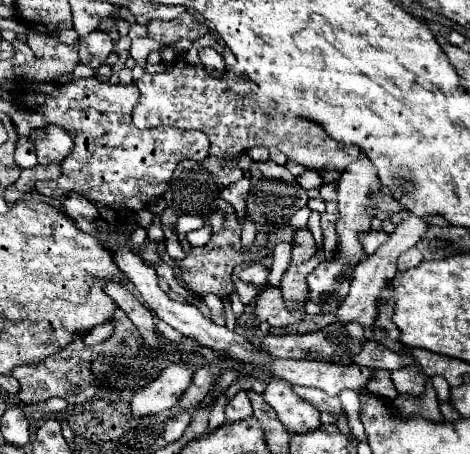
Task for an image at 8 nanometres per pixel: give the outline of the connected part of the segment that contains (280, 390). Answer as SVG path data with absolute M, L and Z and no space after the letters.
M272 380L264 392L264 400L274 408L278 420L290 434L304 434L320 428L320 412L302 402L286 380Z

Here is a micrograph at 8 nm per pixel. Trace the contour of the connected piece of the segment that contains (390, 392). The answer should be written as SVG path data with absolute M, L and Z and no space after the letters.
M376 370L374 380L368 382L366 386L368 392L376 392L376 396L384 396L386 400L396 400L398 392L390 380L390 372L388 370Z

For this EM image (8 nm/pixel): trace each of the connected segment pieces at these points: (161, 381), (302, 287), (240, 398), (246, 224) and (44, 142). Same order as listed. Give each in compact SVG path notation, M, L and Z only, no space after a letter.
M172 364L156 380L138 388L130 400L130 418L138 420L170 410L180 400L182 392L190 386L194 370L196 366L192 364Z
M318 250L316 256L300 266L290 266L282 276L282 292L284 302L288 308L304 308L304 302L308 300L308 284L306 276L324 260L324 252Z
M238 392L228 404L226 404L226 422L240 422L252 416L252 404L246 396L246 392Z
M244 214L244 222L242 222L242 244L250 246L256 238L256 226L252 226L252 220Z
M46 126L46 136L34 140L34 148L38 154L38 164L60 164L74 148L72 138L60 126Z

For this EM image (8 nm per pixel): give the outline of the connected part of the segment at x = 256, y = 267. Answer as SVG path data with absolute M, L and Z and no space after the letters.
M250 264L242 270L238 270L238 278L248 282L248 284L254 284L258 290L262 290L262 286L266 282L266 276L268 276L268 270L260 264Z

